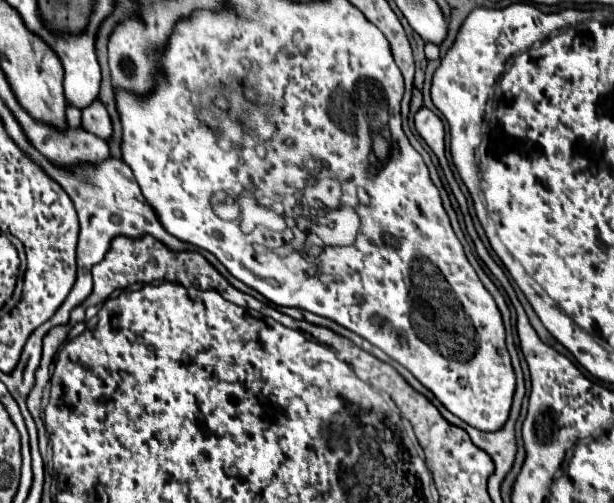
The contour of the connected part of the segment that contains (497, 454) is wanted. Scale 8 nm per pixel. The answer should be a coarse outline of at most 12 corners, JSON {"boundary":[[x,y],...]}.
{"boundary":[[444,406],[440,414],[464,428],[472,442],[482,448],[496,470],[510,470],[516,456],[514,424],[496,432],[482,432]]}

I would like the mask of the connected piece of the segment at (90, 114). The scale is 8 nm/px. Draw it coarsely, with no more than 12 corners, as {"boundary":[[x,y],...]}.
{"boundary":[[100,100],[82,110],[82,128],[110,140],[112,122]]}

